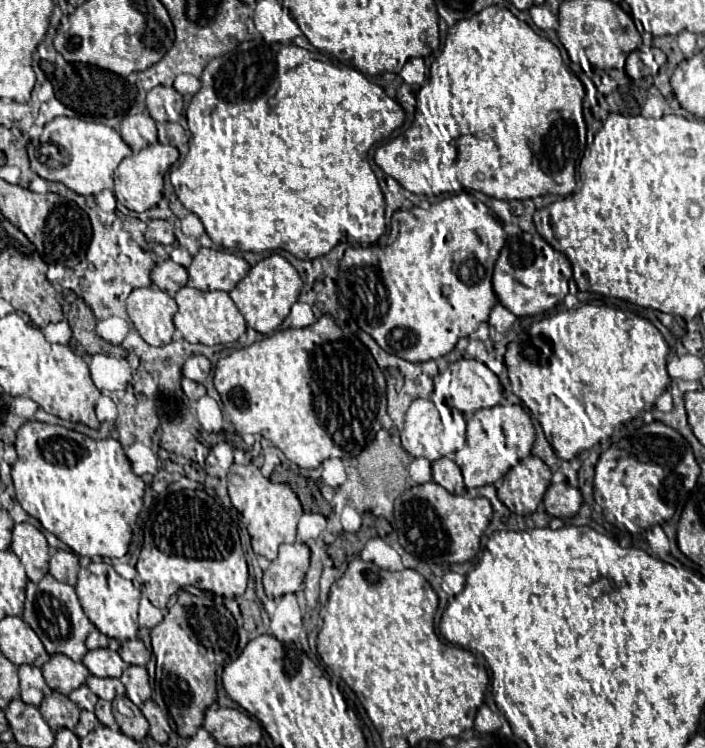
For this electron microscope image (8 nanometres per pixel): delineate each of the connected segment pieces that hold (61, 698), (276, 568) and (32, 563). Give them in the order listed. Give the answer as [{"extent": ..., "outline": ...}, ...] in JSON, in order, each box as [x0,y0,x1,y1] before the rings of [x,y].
[{"extent":[40,692,80,732],"outline":[[[52,692],[50,696],[46,696],[40,704],[40,712],[52,728],[52,732],[58,732],[60,728],[74,730],[80,716],[80,708],[60,692]]]},{"extent":[264,544,310,598],"outline":[[[282,544],[276,560],[264,572],[264,592],[268,598],[282,598],[284,594],[294,594],[300,590],[304,574],[308,570],[310,550],[306,544]]]},{"extent":[12,524,50,584],"outline":[[[16,524],[12,530],[12,552],[22,560],[26,576],[38,584],[48,574],[50,548],[44,534],[32,524]]]}]

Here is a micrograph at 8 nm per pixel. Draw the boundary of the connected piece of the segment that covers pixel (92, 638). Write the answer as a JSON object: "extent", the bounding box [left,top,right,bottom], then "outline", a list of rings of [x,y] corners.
{"extent":[86,628,108,650],"outline":[[[96,628],[90,632],[88,640],[86,640],[88,650],[98,650],[98,648],[106,648],[108,646],[108,638],[104,634],[100,634]]]}

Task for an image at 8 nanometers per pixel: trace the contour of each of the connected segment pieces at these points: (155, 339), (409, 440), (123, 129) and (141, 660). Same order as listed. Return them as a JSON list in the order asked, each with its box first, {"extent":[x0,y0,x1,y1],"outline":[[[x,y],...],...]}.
[{"extent":[126,286,176,346],"outline":[[[156,286],[136,288],[126,300],[128,318],[150,346],[162,346],[172,340],[176,330],[172,316],[176,310],[174,298]]]},{"extent":[400,400,466,462],"outline":[[[414,400],[414,404],[410,404],[410,408],[408,408],[408,412],[406,412],[406,418],[404,418],[404,428],[402,428],[402,432],[400,432],[402,446],[404,446],[404,450],[406,450],[408,454],[412,454],[414,458],[428,458],[430,462],[434,462],[434,460],[453,454],[465,446],[466,421],[464,416],[458,410],[453,409],[452,411],[449,407],[448,409],[451,415],[451,422],[442,422],[432,400]]]},{"extent":[120,112,158,152],"outline":[[[142,112],[136,116],[126,116],[120,126],[120,136],[132,148],[132,152],[138,152],[148,144],[158,142],[156,122],[150,118],[148,112]]]},{"extent":[118,638,151,666],"outline":[[[138,638],[122,642],[118,654],[126,664],[136,664],[136,666],[146,666],[151,658],[151,652],[146,650],[144,642],[138,640]]]}]

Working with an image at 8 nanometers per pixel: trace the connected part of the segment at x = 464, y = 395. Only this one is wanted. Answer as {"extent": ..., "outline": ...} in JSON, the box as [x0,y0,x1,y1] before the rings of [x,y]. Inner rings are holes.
{"extent":[450,358,502,412],"outline":[[[462,358],[450,364],[450,370],[450,400],[460,412],[492,408],[502,400],[502,384],[486,364]]]}

